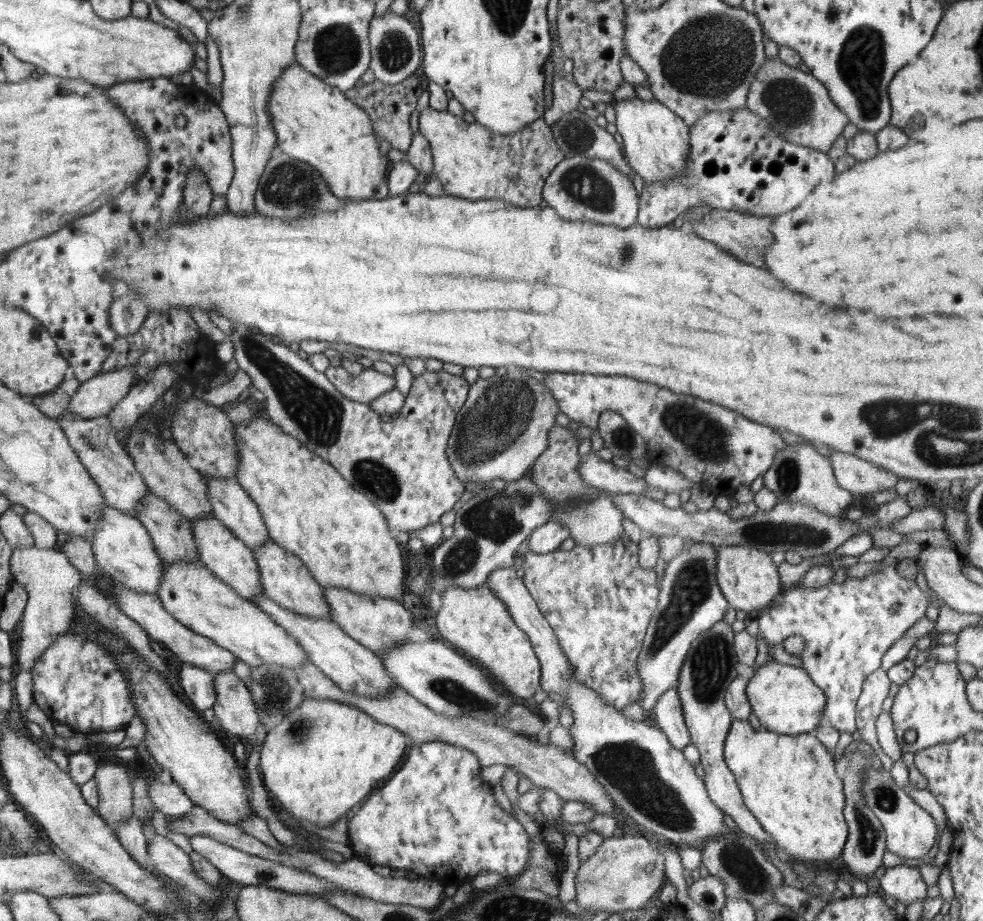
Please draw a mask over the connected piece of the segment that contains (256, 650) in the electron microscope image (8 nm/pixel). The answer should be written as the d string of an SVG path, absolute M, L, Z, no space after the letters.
M164 563L165 578L157 595L164 607L182 624L210 637L252 668L278 665L297 669L310 661L309 654L298 645L296 637L290 635L288 629L282 628L268 612L242 597L220 577L214 576L204 563Z

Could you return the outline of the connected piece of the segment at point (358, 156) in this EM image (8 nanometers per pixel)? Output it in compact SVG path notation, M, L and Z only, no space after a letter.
M296 63L276 80L268 111L277 133L277 150L316 168L339 199L382 200L388 196L386 177L391 163L388 157L384 157L380 152L380 143L372 128L370 117L363 108L346 98L338 88L327 85L321 77L306 72Z

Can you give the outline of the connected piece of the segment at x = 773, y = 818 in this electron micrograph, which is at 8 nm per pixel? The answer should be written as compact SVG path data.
M735 719L731 722L731 727L725 740L723 755L727 767L735 776L735 781L737 782L746 808L756 817L756 820L762 825L762 828L771 835L771 840L775 843L781 855L785 855L785 857L792 856L796 860L814 862L815 864L819 862L832 862L832 860L840 858L849 833L849 828L843 813L846 804L843 781L836 775L833 752L828 750L813 732L802 733L801 735L776 734L775 732L766 731L763 728L759 729L759 731L754 729L748 720Z

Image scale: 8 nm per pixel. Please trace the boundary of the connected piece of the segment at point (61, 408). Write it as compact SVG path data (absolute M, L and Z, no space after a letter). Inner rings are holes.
M70 369L66 373L66 380L56 388L54 391L50 391L46 395L36 395L31 398L34 399L34 404L38 404L38 408L41 409L46 416L58 419L58 417L66 410L71 398L76 394L80 385L79 380L73 376L73 370Z

